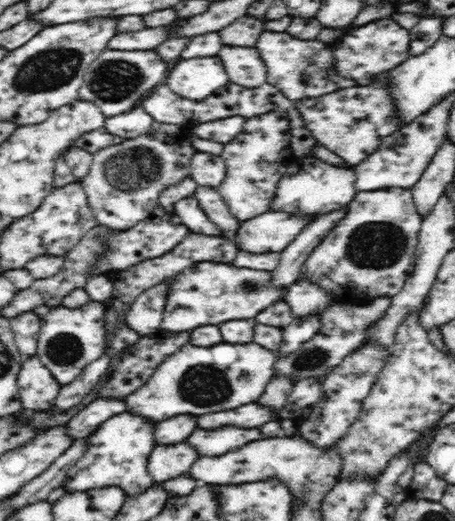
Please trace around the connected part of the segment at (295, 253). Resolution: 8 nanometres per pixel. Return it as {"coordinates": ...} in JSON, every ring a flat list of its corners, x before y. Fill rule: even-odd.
{"coordinates":[[347,205,326,213,326,215,317,216,312,220,296,237,290,245,286,246,280,252,281,260,279,266,272,272,272,282,278,288,287,289,294,282,298,281,302,264,306,261,309,253,322,241,323,237,344,217]]}

